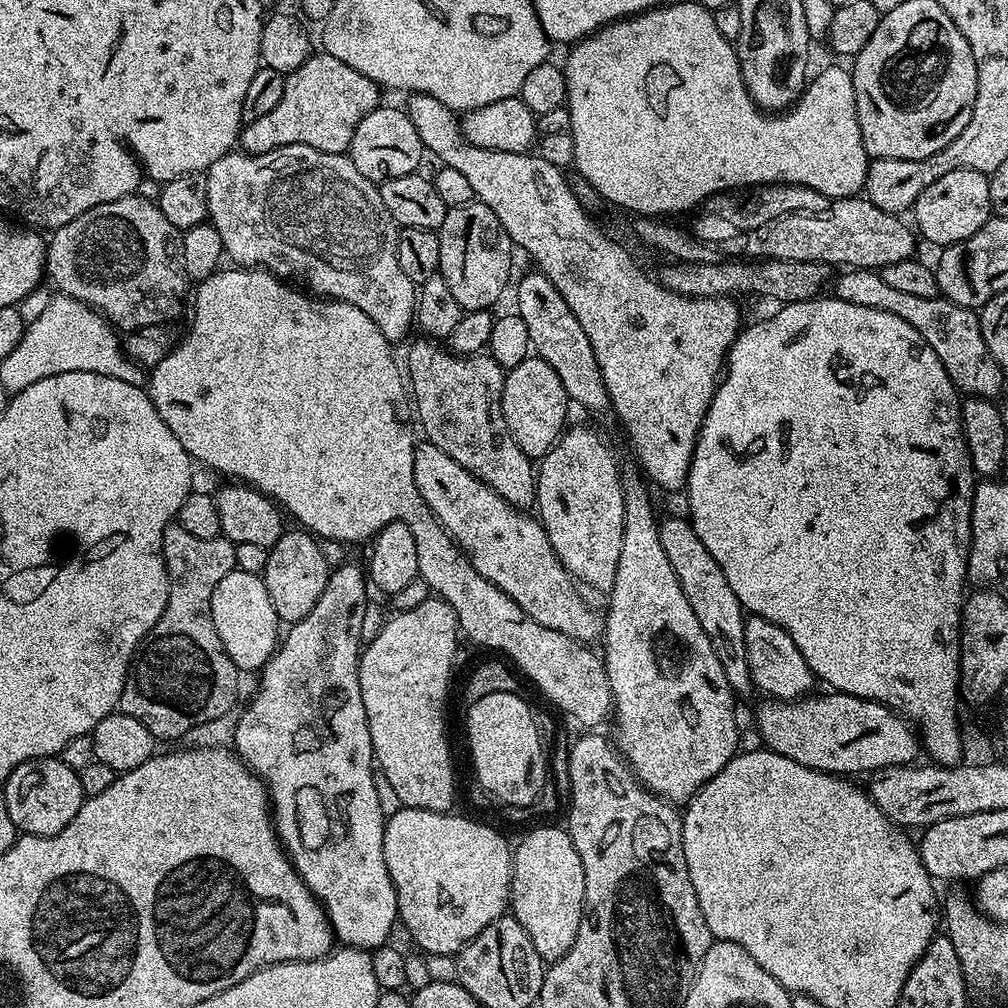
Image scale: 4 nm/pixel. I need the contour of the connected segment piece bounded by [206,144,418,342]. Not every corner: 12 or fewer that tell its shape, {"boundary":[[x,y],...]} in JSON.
{"boundary":[[233,150],[206,175],[233,265],[358,306],[390,342],[418,288],[351,155]]}

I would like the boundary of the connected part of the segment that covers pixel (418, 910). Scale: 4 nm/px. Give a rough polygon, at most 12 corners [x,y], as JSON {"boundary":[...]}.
{"boundary":[[400,807],[384,826],[398,920],[455,957],[512,895],[496,828]]}

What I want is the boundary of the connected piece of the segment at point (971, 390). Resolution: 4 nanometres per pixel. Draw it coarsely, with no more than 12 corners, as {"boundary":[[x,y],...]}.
{"boundary":[[849,268],[835,299],[898,314],[969,397],[999,397],[1006,372],[979,315]]}

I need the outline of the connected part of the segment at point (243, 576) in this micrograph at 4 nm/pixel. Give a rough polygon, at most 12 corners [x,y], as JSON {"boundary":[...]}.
{"boundary":[[263,575],[214,590],[214,630],[244,674],[276,652],[282,621]]}

